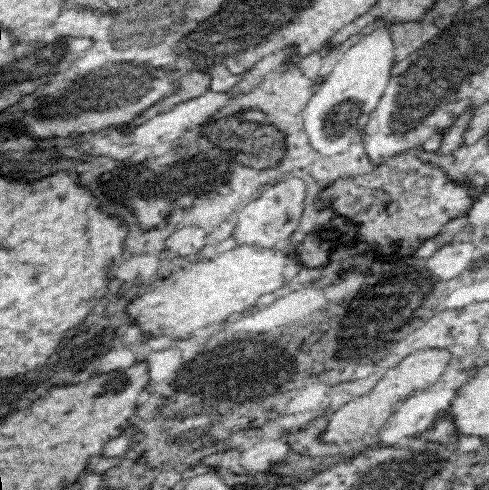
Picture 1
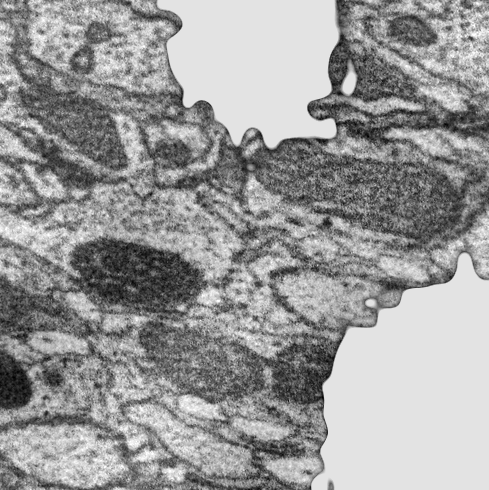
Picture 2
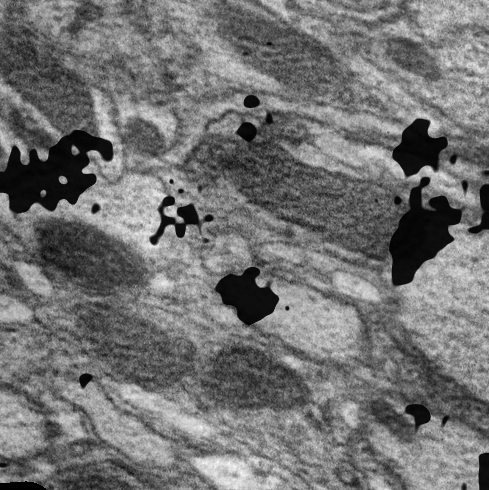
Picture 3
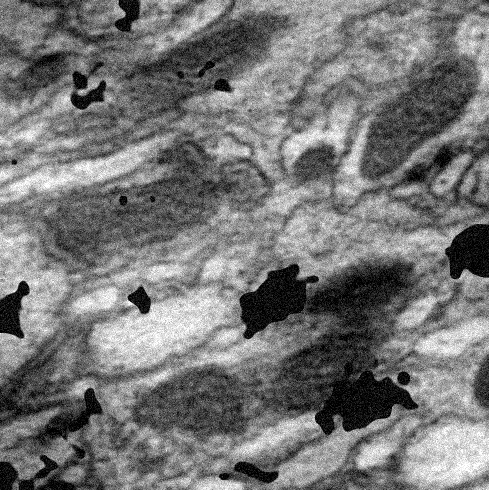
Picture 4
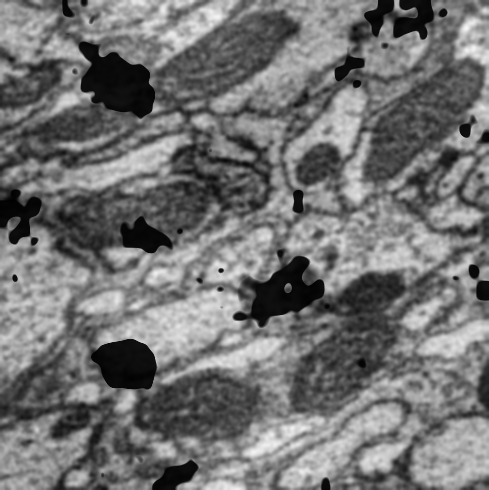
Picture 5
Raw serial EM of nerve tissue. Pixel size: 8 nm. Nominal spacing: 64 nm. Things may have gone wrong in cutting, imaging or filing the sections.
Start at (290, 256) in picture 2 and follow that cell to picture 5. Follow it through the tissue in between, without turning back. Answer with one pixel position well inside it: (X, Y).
(238, 265)

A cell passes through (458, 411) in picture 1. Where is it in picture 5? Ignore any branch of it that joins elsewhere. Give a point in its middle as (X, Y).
(463, 450)

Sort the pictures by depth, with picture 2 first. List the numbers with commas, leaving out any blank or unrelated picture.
2, 3, 4, 5, 1

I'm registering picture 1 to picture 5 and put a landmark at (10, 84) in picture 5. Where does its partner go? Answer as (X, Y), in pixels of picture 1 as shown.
(29, 57)

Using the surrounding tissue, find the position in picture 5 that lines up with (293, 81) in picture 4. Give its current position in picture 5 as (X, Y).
(296, 85)

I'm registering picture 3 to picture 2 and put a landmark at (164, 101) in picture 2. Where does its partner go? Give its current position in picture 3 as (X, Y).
(144, 88)

